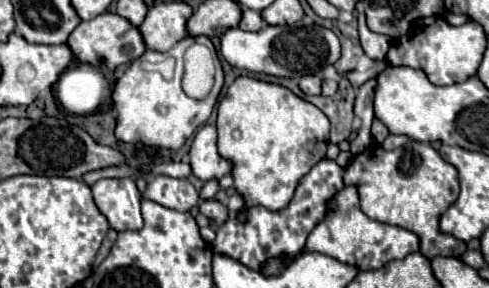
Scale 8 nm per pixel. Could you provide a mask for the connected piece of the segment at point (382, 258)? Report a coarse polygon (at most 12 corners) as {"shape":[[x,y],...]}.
{"shape":[[355,186],[334,196],[304,252],[358,270],[420,250],[414,232],[362,214]]}

